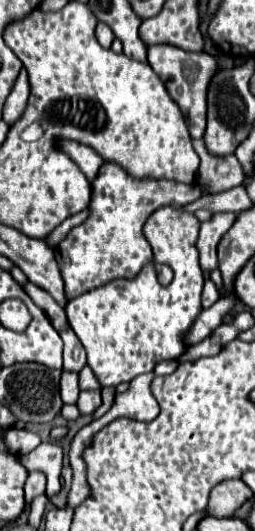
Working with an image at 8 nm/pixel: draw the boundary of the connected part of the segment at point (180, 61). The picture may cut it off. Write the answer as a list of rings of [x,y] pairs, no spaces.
[[[148,45],[148,63],[154,69],[154,73],[164,81],[168,95],[178,107],[186,107],[186,123],[190,129],[190,135],[194,139],[202,139],[206,129],[206,89],[208,81],[212,79],[212,73],[216,73],[218,67],[226,65],[232,67],[232,59],[228,57],[212,57],[208,53],[190,53],[174,45]]]

